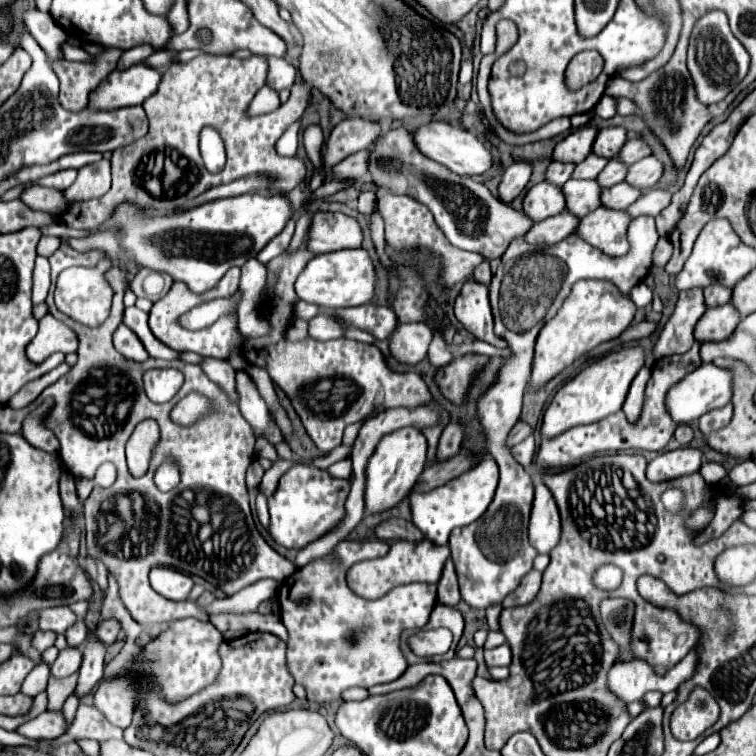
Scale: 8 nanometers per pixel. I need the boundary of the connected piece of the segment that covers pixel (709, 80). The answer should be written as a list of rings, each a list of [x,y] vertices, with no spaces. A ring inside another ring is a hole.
[[[709,10],[709,14],[701,16],[693,26],[689,38],[691,40],[687,48],[687,68],[693,76],[697,98],[707,106],[715,104],[723,100],[745,78],[749,68],[749,54],[741,46],[741,42],[731,34],[727,16],[721,10]]]

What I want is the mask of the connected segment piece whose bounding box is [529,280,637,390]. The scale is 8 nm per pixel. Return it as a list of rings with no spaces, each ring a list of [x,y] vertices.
[[[579,280],[571,288],[569,298],[565,298],[565,304],[557,312],[557,316],[545,322],[537,336],[529,388],[537,390],[563,368],[581,358],[587,350],[593,350],[595,346],[617,338],[633,322],[635,312],[637,306],[631,302],[627,294],[617,292],[615,284],[609,284],[605,280]]]

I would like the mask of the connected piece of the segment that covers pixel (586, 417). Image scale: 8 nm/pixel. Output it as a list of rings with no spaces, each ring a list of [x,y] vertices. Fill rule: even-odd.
[[[641,346],[621,348],[615,350],[601,360],[589,364],[585,370],[581,370],[573,380],[569,380],[551,400],[543,414],[543,426],[541,432],[545,438],[555,438],[561,432],[579,426],[579,424],[591,424],[597,420],[603,420],[605,416],[621,410],[629,384],[637,376],[637,372],[645,364],[645,350]]]

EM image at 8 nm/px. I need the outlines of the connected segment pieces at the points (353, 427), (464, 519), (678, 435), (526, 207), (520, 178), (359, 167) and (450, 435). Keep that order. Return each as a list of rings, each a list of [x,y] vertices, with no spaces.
[[[361,420],[355,424],[351,424],[346,427],[343,435],[342,444],[351,446],[354,443],[355,439],[357,438],[357,434],[361,426],[363,425],[363,422],[365,422],[365,420]]]
[[[481,460],[481,464],[473,466],[469,472],[463,472],[459,478],[435,488],[427,494],[413,492],[409,497],[411,510],[413,510],[413,524],[435,544],[447,544],[447,538],[453,528],[467,526],[481,518],[487,506],[493,500],[495,488],[499,482],[499,468],[495,460]]]
[[[687,424],[677,426],[677,430],[675,430],[675,440],[677,440],[679,444],[687,446],[687,444],[693,440],[693,428],[691,428],[691,426],[687,426]]]
[[[549,182],[535,184],[523,198],[523,212],[533,222],[545,220],[563,210],[565,210],[565,198],[561,194],[561,188],[549,184]]]
[[[513,162],[505,172],[503,178],[499,182],[499,196],[505,204],[511,204],[513,198],[517,198],[521,194],[521,190],[527,186],[531,178],[531,166],[527,162]]]
[[[355,152],[353,156],[347,156],[345,160],[341,160],[331,168],[331,176],[339,180],[361,178],[367,172],[367,156],[369,152]]]
[[[449,422],[443,428],[443,434],[439,438],[435,462],[449,460],[453,454],[457,454],[459,452],[459,446],[461,446],[461,440],[463,440],[463,428],[461,428],[461,424],[459,422]]]

